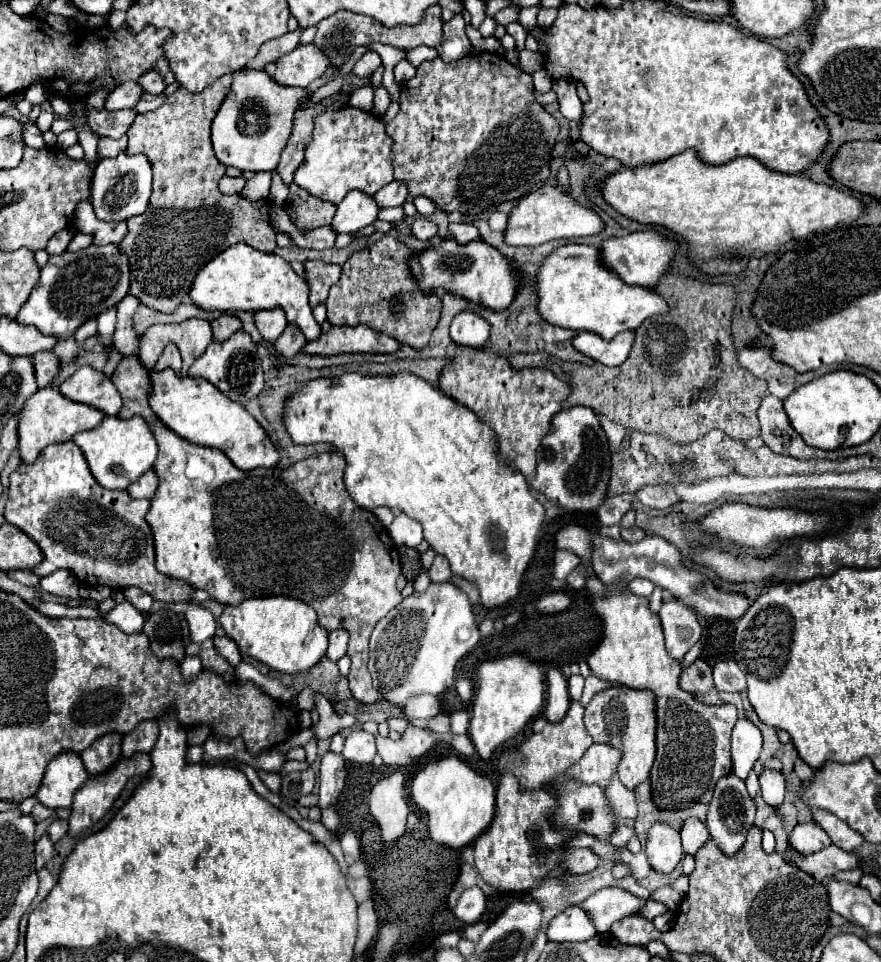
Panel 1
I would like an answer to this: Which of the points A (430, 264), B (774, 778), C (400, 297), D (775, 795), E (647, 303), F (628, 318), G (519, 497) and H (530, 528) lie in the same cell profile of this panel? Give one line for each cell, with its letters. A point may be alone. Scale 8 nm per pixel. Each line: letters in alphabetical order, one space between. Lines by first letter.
A
B D
C
E F
G H

